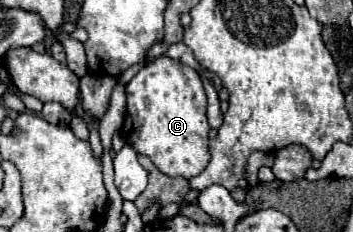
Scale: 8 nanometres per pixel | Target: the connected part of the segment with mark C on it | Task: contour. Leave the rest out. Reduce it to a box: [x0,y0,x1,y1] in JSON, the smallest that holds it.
[121,55,211,179]

